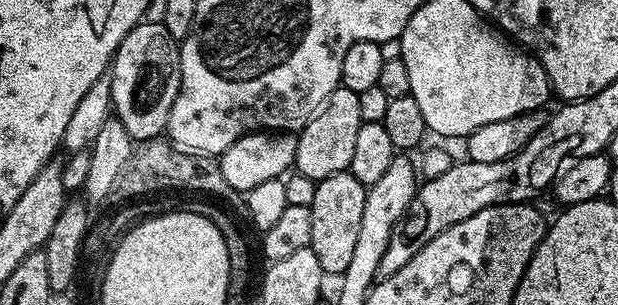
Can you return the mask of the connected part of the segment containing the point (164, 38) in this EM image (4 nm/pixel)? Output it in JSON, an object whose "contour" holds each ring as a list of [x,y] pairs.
{"contour":[[[141,21],[122,39],[110,66],[112,113],[133,142],[157,140],[167,130],[170,111],[180,90],[180,46],[164,23]]]}

